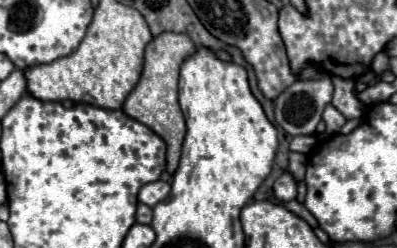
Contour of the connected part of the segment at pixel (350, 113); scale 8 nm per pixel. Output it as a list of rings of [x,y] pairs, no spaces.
[[[333,78],[335,84],[335,94],[333,94],[333,106],[347,118],[361,118],[363,116],[363,104],[357,100],[353,94],[353,80],[343,80],[343,78]]]

